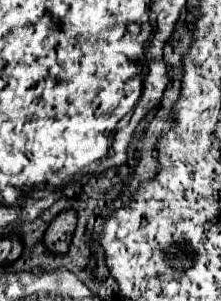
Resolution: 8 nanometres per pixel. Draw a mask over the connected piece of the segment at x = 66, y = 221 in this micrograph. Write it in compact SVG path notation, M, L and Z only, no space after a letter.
M73 209L61 211L51 221L51 225L49 225L47 233L45 233L47 249L53 251L53 253L65 253L69 249L69 245L71 245L75 223L77 223L77 213Z

